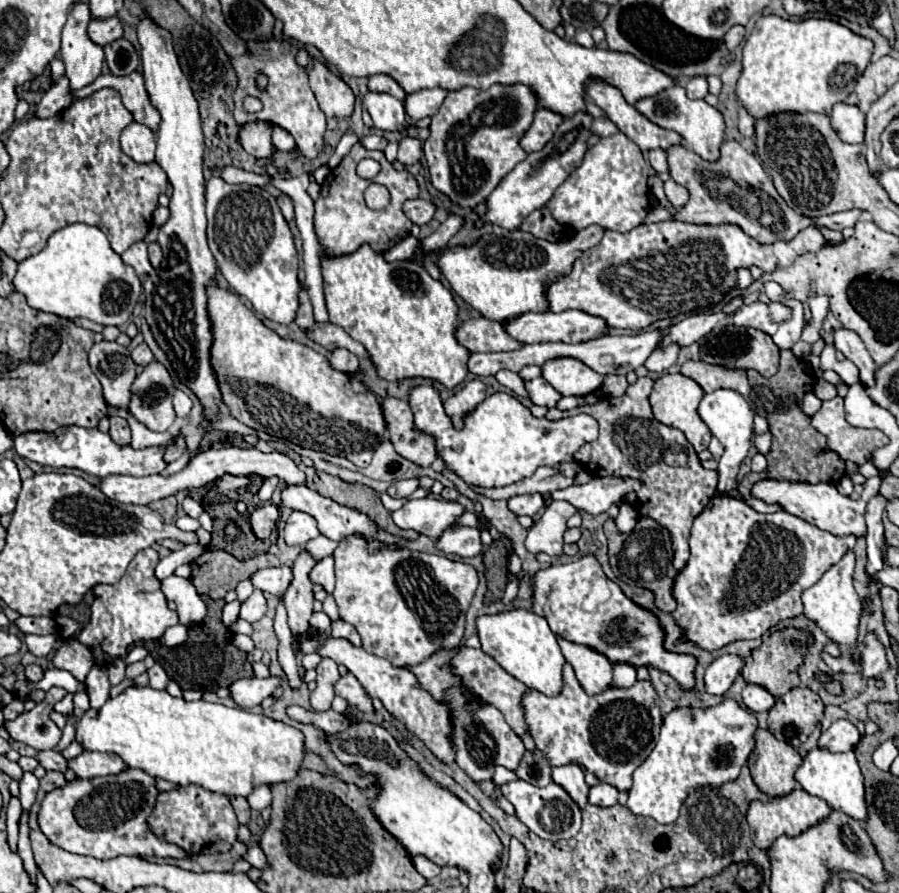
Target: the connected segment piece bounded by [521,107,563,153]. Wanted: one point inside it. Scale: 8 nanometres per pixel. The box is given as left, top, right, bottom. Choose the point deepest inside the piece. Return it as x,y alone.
546,122

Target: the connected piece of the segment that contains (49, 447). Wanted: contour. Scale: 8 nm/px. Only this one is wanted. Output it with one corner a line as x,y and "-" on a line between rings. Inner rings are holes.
61,427
55,433
23,433
15,437
15,451
29,459
37,461
39,465
49,467
75,467
95,477
107,477
113,473
121,475
157,475
165,469
163,461
163,447
149,447
149,449
133,449
131,445
119,447
111,441
107,433
99,429
83,429
83,427

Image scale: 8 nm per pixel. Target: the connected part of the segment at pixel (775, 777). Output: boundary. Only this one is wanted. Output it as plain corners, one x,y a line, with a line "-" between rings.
757,729
755,731
755,749
753,749
753,755
749,755
749,759
747,759
747,765
749,765
755,785
769,797
777,797
777,795
785,795
795,789
793,773
801,765
801,755
789,743
775,739
775,735
769,729

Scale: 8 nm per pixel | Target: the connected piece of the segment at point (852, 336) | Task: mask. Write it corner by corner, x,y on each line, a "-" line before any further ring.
839,327
833,329
833,343
835,349
841,351
847,359
851,359
859,371
861,371
861,383
865,385
873,385
873,371
875,371
875,363
867,351
867,347
861,343
861,337
855,331
849,331
847,327

